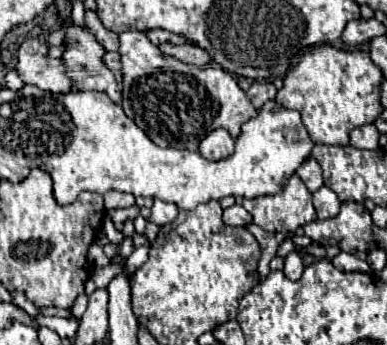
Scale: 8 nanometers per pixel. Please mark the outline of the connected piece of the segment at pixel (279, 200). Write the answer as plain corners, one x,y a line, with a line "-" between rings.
294,174
284,190
274,196
260,196
252,200
244,200
242,206
250,212
252,222
258,224
266,232
294,232
298,226
306,226
308,222
316,220
316,210
312,206
312,194
306,190
304,182

